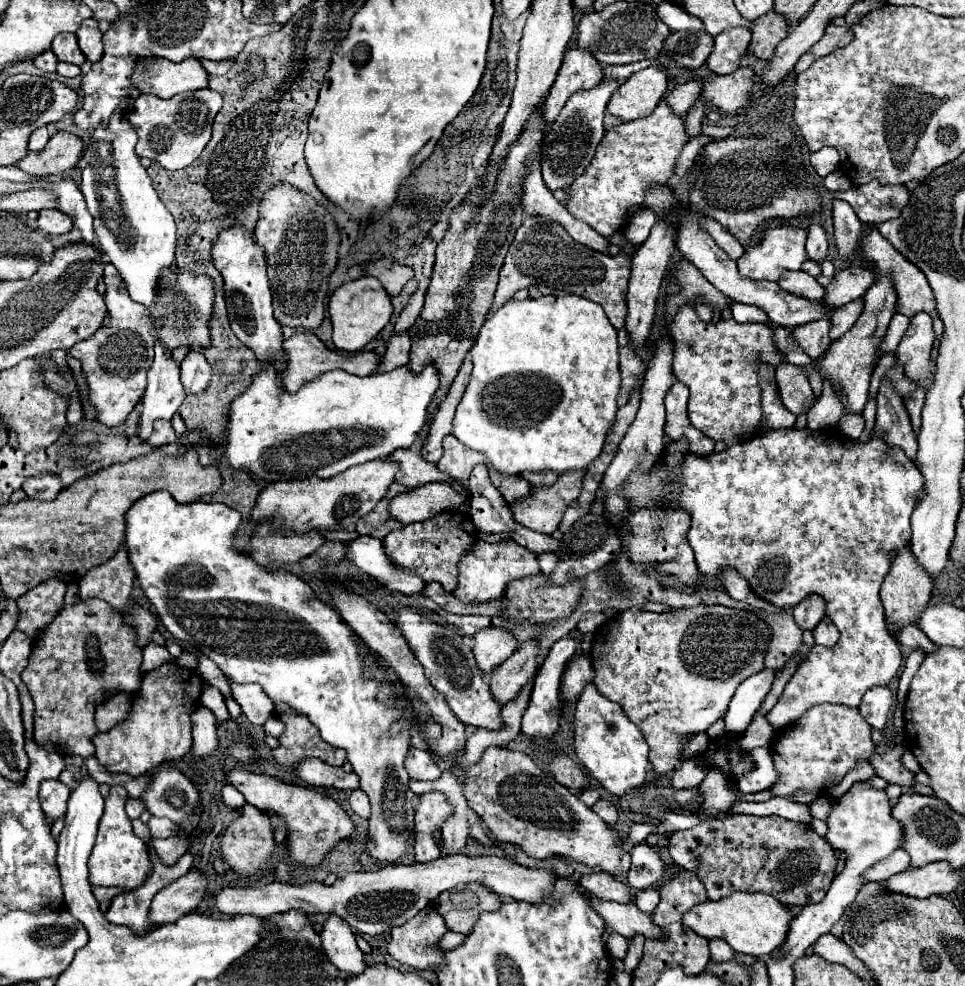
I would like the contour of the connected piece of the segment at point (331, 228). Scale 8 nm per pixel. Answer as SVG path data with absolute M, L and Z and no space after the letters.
M277 184L267 190L259 214L255 238L265 250L277 322L295 330L319 328L325 316L327 280L337 264L339 250L339 232L333 216L309 194L289 184Z

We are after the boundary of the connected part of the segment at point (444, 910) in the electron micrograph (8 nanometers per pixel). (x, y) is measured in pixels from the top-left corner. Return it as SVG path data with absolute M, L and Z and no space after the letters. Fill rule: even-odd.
M477 882L459 884L457 888L441 892L435 900L435 906L445 918L449 930L461 934L469 934L473 930L481 912L497 912L501 904L501 898L493 890L487 890Z

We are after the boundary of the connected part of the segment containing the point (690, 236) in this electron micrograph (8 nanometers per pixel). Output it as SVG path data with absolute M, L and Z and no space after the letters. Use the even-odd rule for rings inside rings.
M683 212L683 216L679 216L679 224L681 230L677 234L677 248L683 252L685 258L689 258L701 272L703 276L717 288L721 290L725 296L733 298L735 302L743 302L743 304L755 304L759 308L763 308L769 316L769 320L777 326L785 326L785 328L795 328L801 326L805 322L813 322L819 318L829 318L831 312L827 312L825 306L821 306L819 302L811 302L793 294L783 292L777 282L757 282L757 280L749 280L743 278L737 272L737 264L711 240L711 236L705 236L705 232L699 228L697 220L691 218L689 212Z

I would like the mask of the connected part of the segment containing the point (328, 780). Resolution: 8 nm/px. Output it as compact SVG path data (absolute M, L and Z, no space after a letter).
M307 758L301 760L295 768L295 774L313 786L333 786L339 790L355 790L359 788L359 778L355 772L345 772L343 768L329 766L323 760L317 758Z

